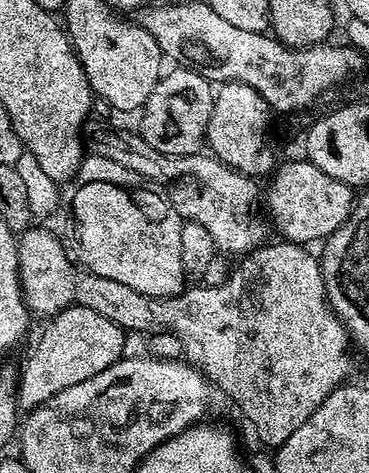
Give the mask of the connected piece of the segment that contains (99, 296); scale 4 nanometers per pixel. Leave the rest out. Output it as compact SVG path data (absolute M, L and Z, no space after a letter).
M36 227L19 233L16 246L20 289L24 292L24 303L35 315L37 312L43 318L51 318L63 308L81 304L84 308L94 310L94 314L102 314L102 318L110 318L110 322L129 333L169 332L176 335L181 343L183 359L196 365L209 382L219 391L221 388L236 403L237 410L252 423L257 438L261 440L260 444L269 449L275 450L284 444L286 438L290 438L290 434L294 434L294 430L298 430L298 426L302 426L302 422L306 422L310 414L314 414L314 410L326 402L328 395L351 377L348 376L352 372L348 331L328 304L319 259L311 256L305 245L265 242L261 248L247 253L237 263L241 264L229 271L228 279L220 284L200 288L188 286L177 296L149 298L138 294L138 290L130 290L130 286L123 282L114 282L114 278L102 278L93 272L81 270L54 233Z

